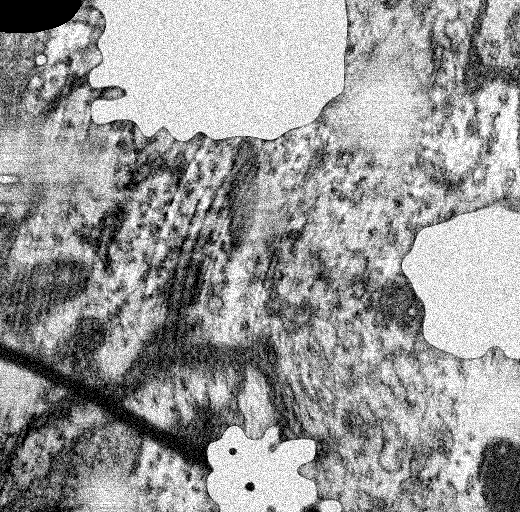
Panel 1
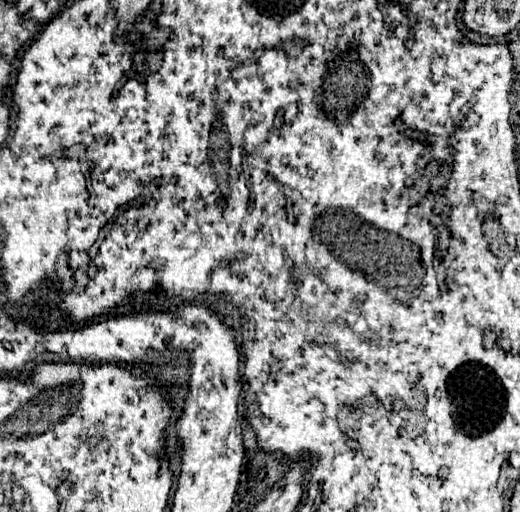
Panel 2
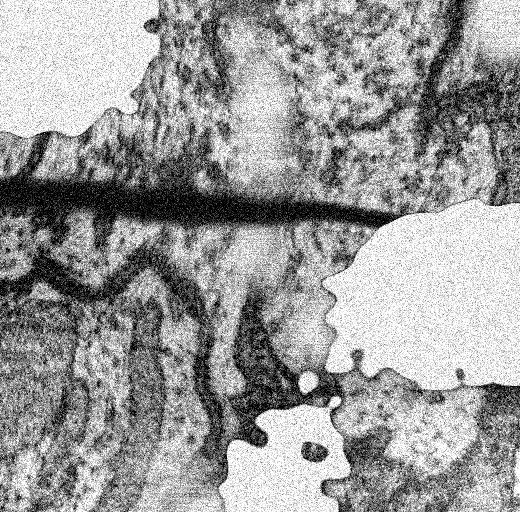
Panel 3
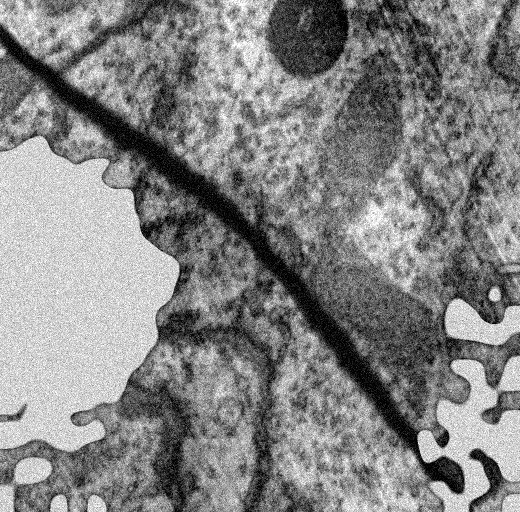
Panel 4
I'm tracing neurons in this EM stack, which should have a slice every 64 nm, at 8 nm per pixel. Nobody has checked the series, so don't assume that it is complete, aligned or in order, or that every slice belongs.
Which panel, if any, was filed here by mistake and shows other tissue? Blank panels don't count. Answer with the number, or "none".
none

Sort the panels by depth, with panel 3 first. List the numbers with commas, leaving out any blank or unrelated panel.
3, 1, 2, 4

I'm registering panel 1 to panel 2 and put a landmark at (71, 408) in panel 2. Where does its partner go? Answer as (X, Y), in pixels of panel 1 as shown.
(114, 469)

